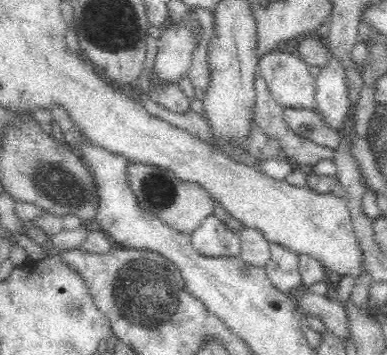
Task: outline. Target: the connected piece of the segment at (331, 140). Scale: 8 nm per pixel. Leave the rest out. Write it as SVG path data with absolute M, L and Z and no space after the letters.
M288 107L283 109L283 119L288 128L303 139L334 150L340 145L341 134L332 132L314 110Z

